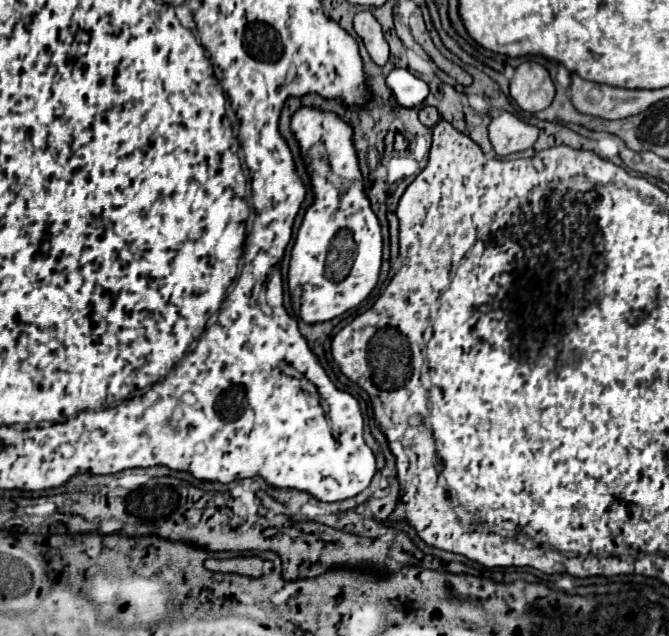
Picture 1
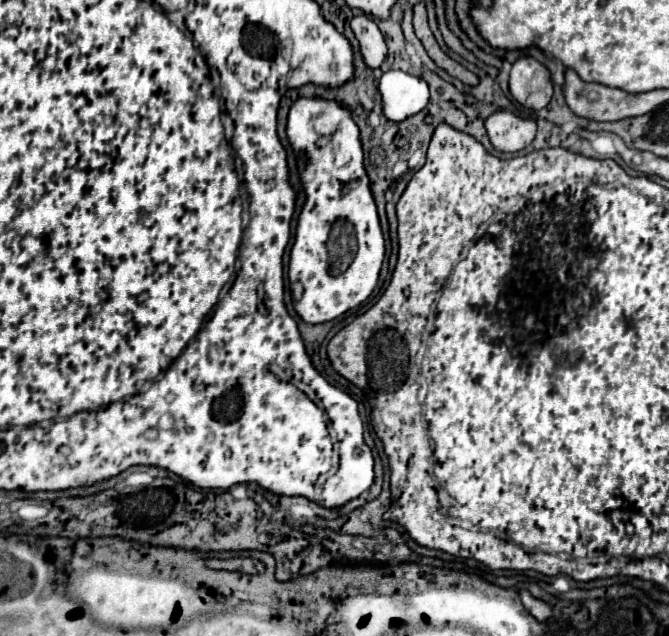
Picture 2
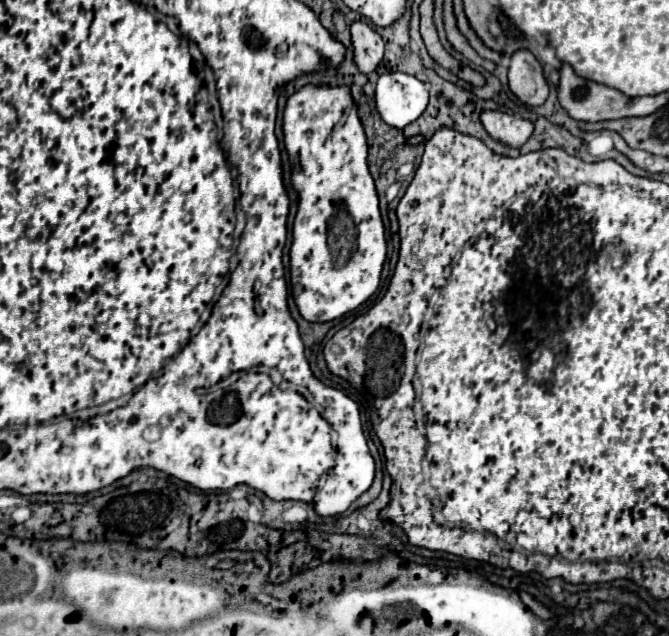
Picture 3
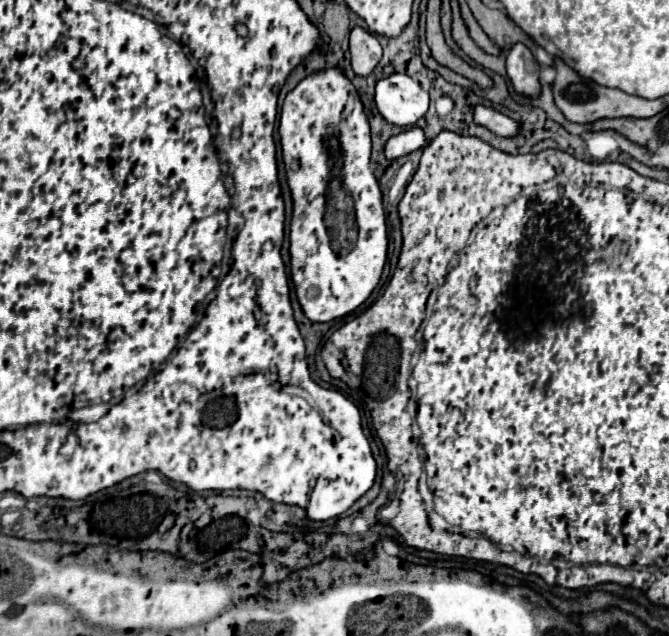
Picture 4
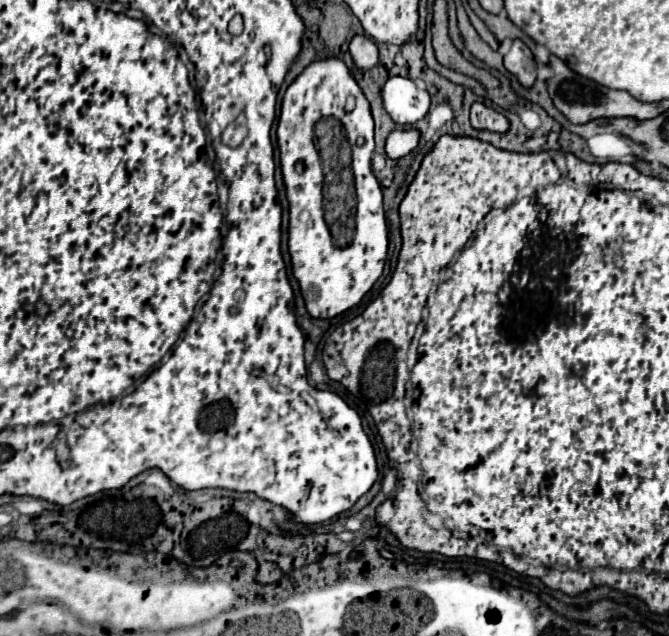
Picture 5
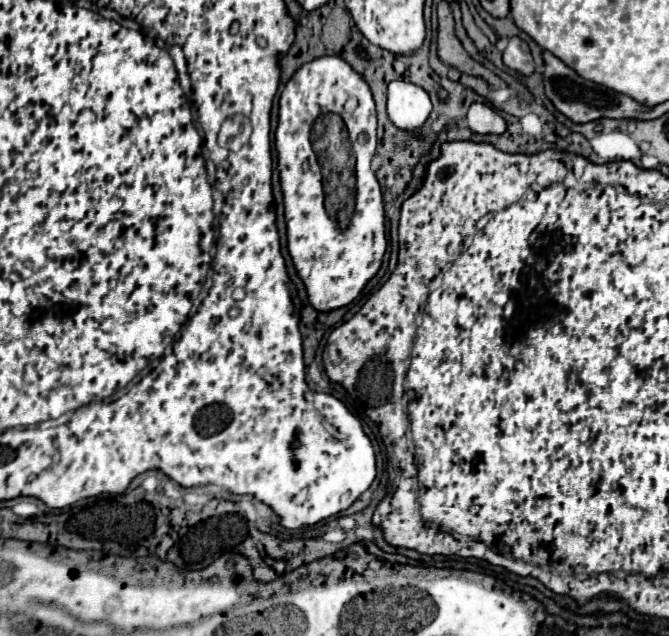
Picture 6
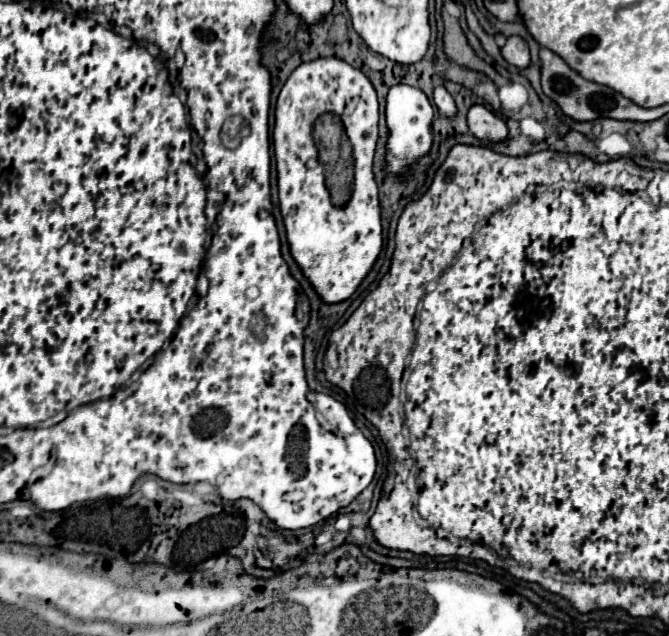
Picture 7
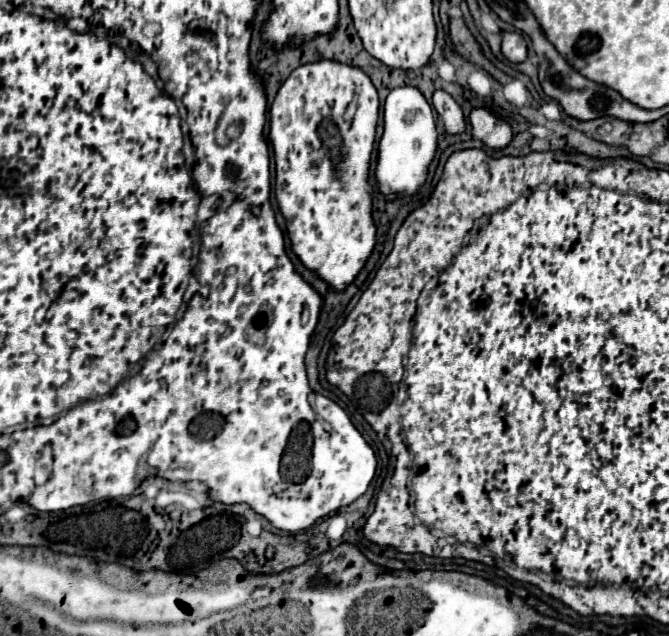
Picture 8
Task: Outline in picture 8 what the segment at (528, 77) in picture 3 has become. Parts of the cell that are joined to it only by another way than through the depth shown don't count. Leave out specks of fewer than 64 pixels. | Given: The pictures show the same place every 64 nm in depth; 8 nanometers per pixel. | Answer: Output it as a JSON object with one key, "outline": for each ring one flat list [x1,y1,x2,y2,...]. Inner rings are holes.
{"outline":[[504,32,502,34,502,52,510,62,524,62,526,60,526,40,520,32]]}

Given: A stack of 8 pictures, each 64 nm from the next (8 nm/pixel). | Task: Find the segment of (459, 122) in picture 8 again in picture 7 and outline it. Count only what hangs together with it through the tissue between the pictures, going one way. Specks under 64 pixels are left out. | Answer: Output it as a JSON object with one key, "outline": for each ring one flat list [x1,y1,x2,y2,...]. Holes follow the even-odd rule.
{"outline":[[438,86,438,88,434,90,434,104,436,104,438,112,444,114,444,116,448,116,448,118,454,118,454,116,458,114,456,104,454,104,454,98,446,92,444,86]]}

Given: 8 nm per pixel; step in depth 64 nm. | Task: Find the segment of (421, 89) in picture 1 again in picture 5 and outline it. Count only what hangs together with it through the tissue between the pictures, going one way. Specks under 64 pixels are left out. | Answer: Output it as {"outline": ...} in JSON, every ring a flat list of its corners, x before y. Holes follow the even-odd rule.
{"outline":[[388,78,380,95,386,112,400,126,410,126,428,114,428,92,420,90,410,78]]}

